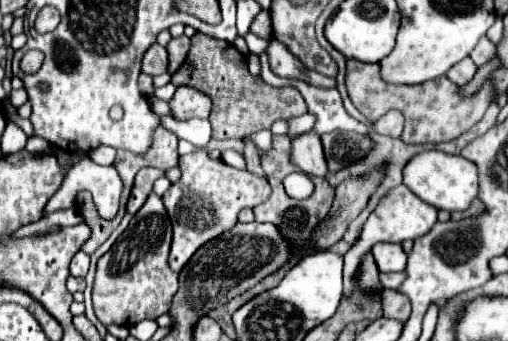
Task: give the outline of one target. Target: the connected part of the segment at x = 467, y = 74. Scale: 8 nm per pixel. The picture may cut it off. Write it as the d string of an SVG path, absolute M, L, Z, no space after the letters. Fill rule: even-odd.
M464 58L456 66L452 66L452 70L448 70L446 76L458 86L466 86L474 78L474 74L476 74L476 64L470 58Z

